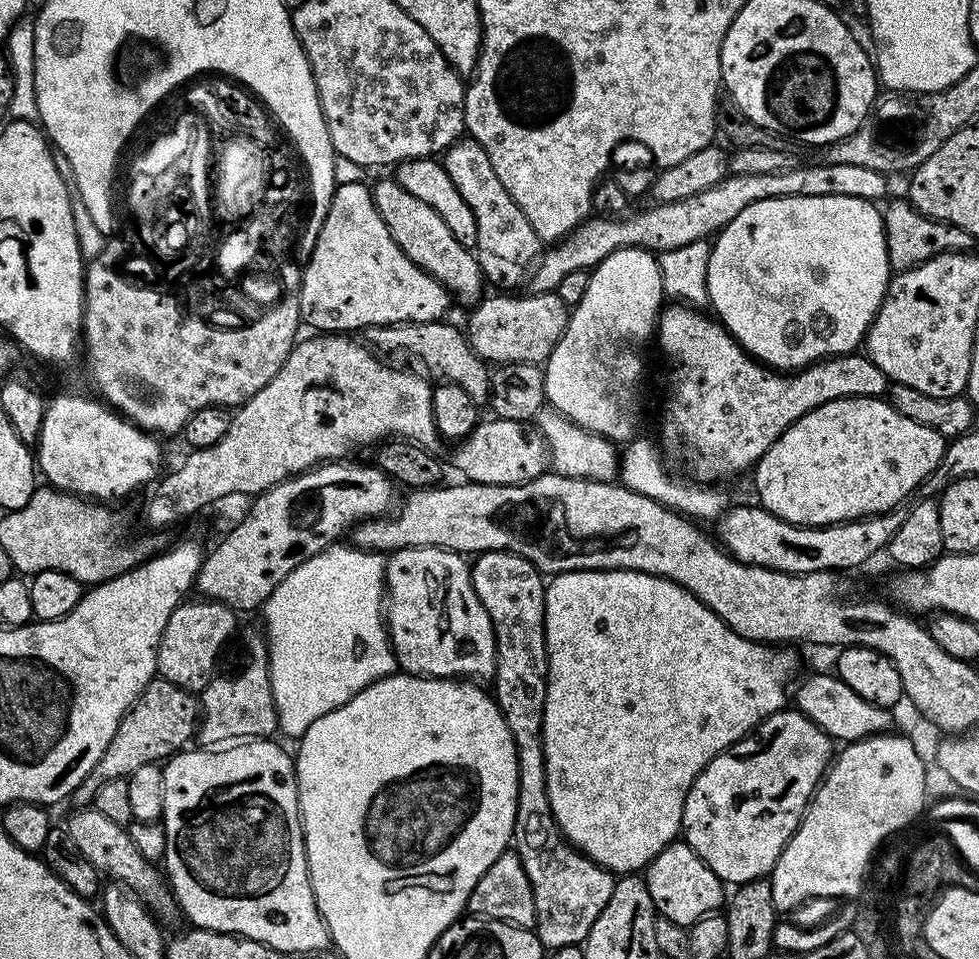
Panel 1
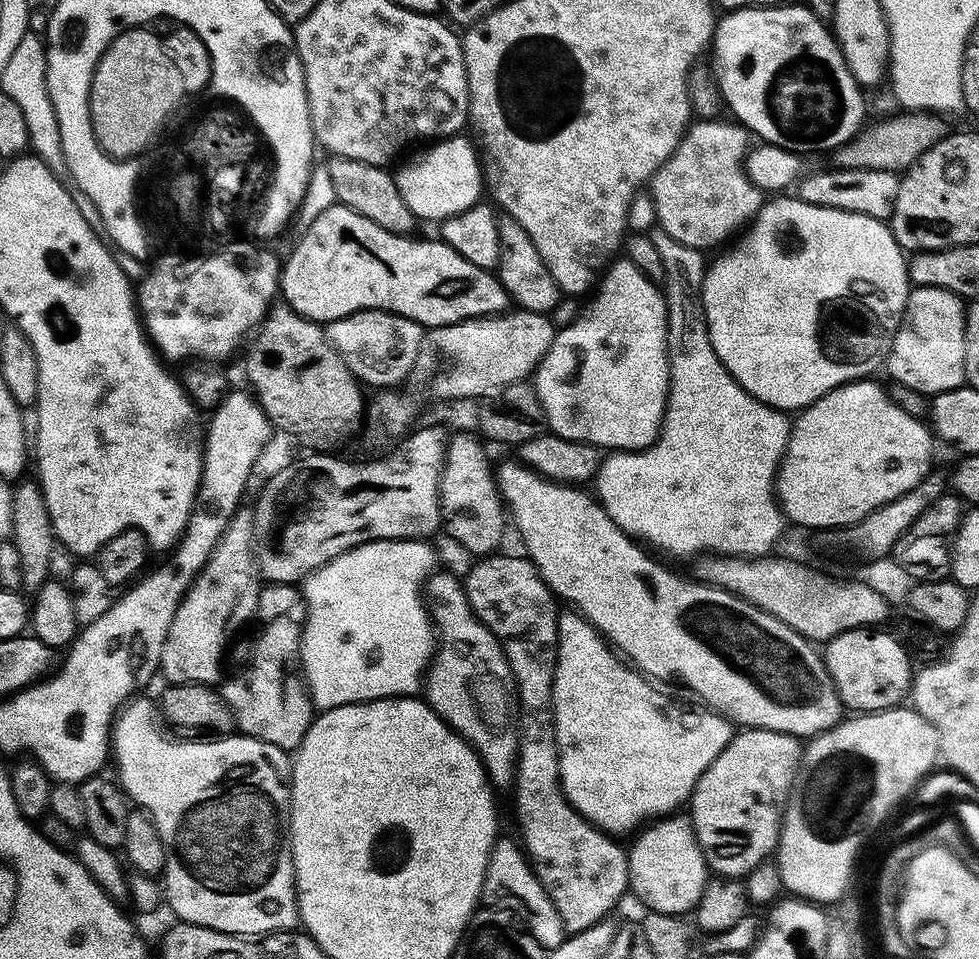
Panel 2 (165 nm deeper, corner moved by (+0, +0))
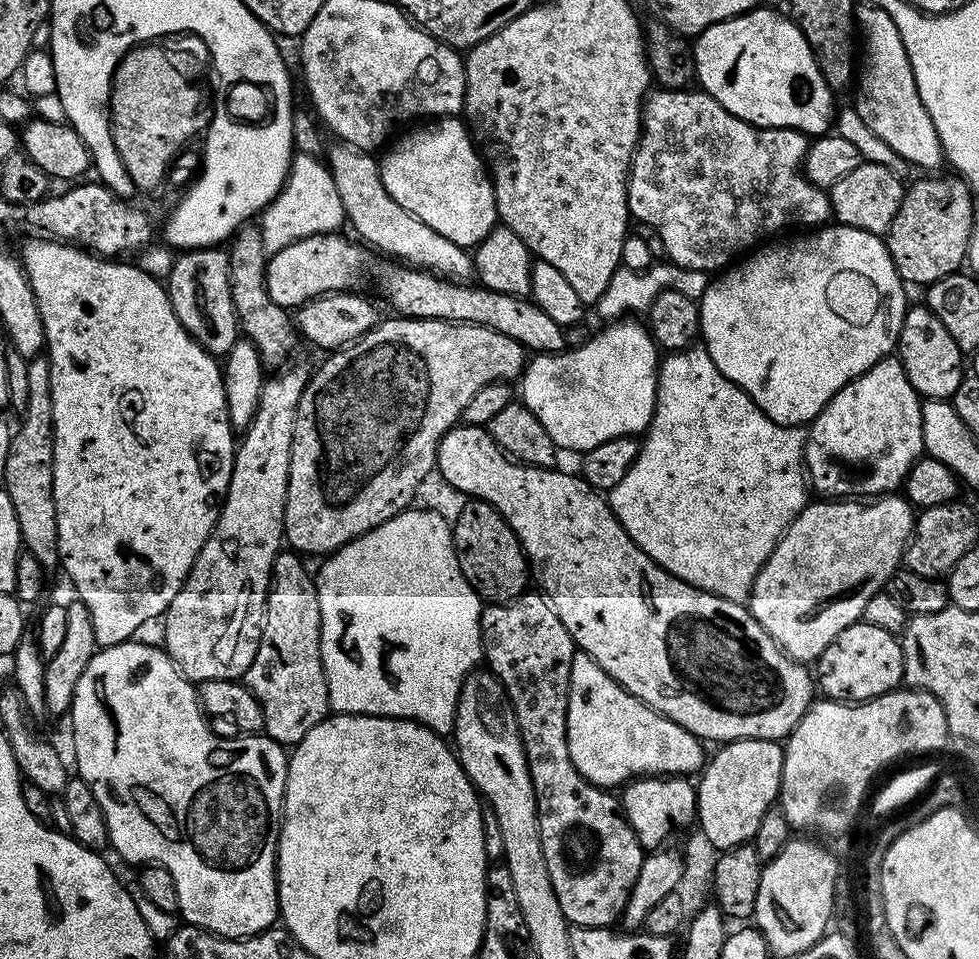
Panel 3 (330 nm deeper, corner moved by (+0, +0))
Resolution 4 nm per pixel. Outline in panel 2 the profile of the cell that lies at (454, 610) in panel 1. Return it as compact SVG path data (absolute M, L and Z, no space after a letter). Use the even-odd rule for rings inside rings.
M441 570L433 571L428 577L422 592L426 597L426 607L429 617L434 625L435 631L438 633L438 647L436 653L432 655L432 662L428 665L426 679L422 685L423 699L429 706L437 712L443 720L456 731L463 740L467 740L468 745L475 750L480 756L480 761L484 764L484 769L489 780L497 789L507 789L509 785L516 779L516 751L520 745L520 699L516 693L516 683L514 682L514 674L510 670L510 662L506 662L506 654L500 645L500 639L472 613L472 607L468 605L468 599L464 593L463 583L459 579L455 580L448 572L440 572Z

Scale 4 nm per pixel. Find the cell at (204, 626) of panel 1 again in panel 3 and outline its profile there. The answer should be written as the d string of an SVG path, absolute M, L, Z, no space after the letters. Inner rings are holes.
M294 364L265 379L258 410L251 426L243 433L244 440L242 436L236 450L230 486L227 496L224 497L220 516L208 536L208 541L202 546L194 566L189 570L188 577L184 579L184 585L180 587L178 594L174 594L174 602L170 602L162 617L163 647L181 673L193 682L240 680L250 662L254 662L260 645L260 631L264 628L268 607L268 585L272 582L272 563L276 553L281 551L284 540L284 507L298 402L310 379L309 369Z

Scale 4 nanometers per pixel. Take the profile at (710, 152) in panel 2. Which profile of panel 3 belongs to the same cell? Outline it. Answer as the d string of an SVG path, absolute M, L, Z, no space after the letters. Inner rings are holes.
M656 90L645 99L640 141L632 156L632 168L628 171L628 211L631 219L633 221L641 220L646 227L653 228L656 231L656 236L660 239L660 244L664 247L668 254L667 259L671 263L690 270L716 274L727 269L741 254L755 249L761 242L772 238L767 238L767 236L772 236L775 232L782 231L783 228L792 228L795 224L801 224L804 227L801 229L815 230L827 225L833 219L832 203L828 201L827 191L819 188L817 184L810 183L804 176L804 156L808 152L810 143L809 137L805 133L796 132L792 128L758 128L755 124L747 124L742 118L730 114L730 110L723 108L707 92L703 90L692 91Z

